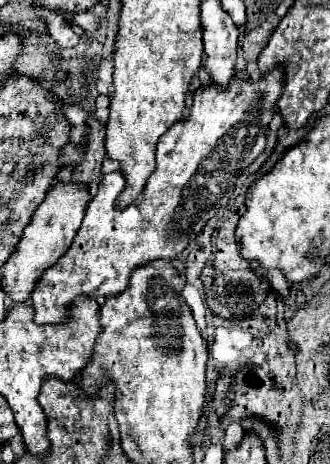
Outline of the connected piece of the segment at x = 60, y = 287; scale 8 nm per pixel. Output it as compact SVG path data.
M280 67L268 71L258 81L242 83L232 79L228 91L214 85L198 89L188 117L170 127L158 141L158 165L140 197L124 211L114 209L114 201L124 189L122 173L104 175L68 253L46 269L30 295L36 313L34 321L38 325L68 323L68 307L76 297L86 295L96 301L114 297L126 291L136 267L154 259L172 261L180 255L188 247L190 237L198 235L206 221L214 217L216 211L210 209L220 209L228 203L238 175L264 151L266 129L276 113L280 95Z

